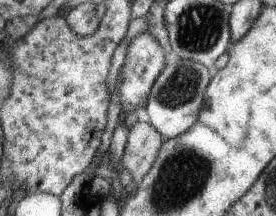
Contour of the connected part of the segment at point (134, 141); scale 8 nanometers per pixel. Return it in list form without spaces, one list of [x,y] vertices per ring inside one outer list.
[[[136,122],[130,128],[122,156],[122,165],[137,184],[151,170],[165,138],[148,122]]]

